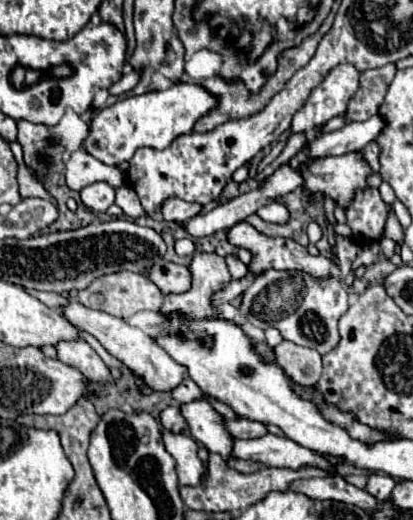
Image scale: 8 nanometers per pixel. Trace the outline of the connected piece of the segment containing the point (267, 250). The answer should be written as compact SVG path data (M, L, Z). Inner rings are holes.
M239 221L237 225L233 225L227 231L227 241L235 247L243 247L251 253L251 263L249 263L249 273L259 275L267 269L297 269L297 271L305 271L311 273L313 277L327 277L331 271L331 259L323 257L323 255L309 255L307 249L299 243L295 243L293 239L285 239L285 237L269 237L261 231L257 231L251 223L247 221Z

